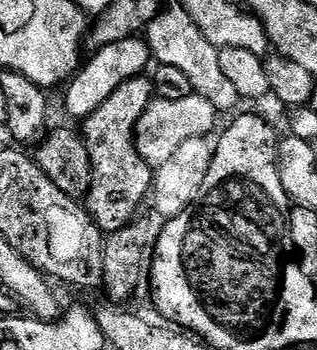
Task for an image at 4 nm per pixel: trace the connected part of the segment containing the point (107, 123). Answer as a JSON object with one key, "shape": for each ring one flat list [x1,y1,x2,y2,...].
{"shape":[[142,75,134,77,109,95,81,126,80,132,90,156,88,212,103,234,112,234,133,222,139,216,137,213,142,200,151,196,155,170,144,163,138,154,138,148,134,145,134,128,138,125,140,115,144,115,155,97,156,86,153,80]]}

